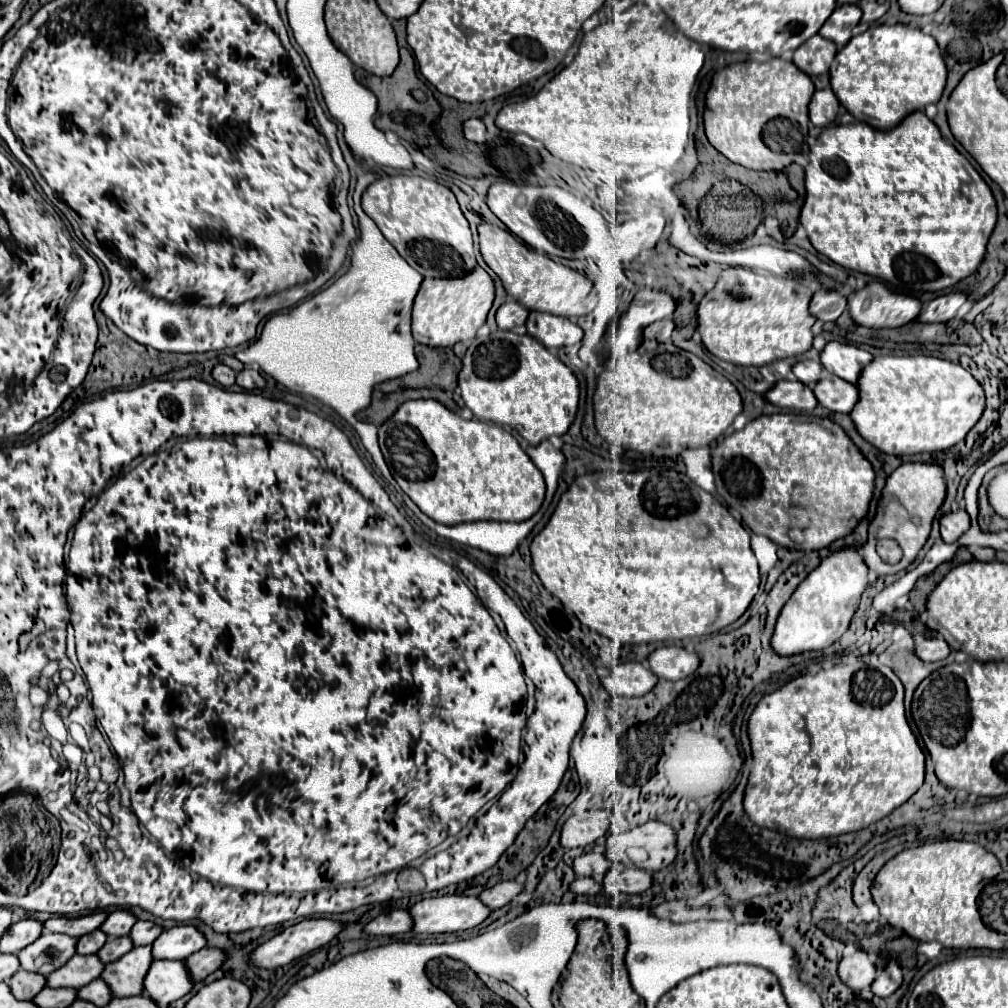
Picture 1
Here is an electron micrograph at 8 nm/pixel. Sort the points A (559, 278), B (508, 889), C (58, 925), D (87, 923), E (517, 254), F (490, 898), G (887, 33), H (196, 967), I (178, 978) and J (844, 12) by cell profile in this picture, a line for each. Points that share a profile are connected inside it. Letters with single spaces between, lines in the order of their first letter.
A E
B F
C D
G
H
I
J

